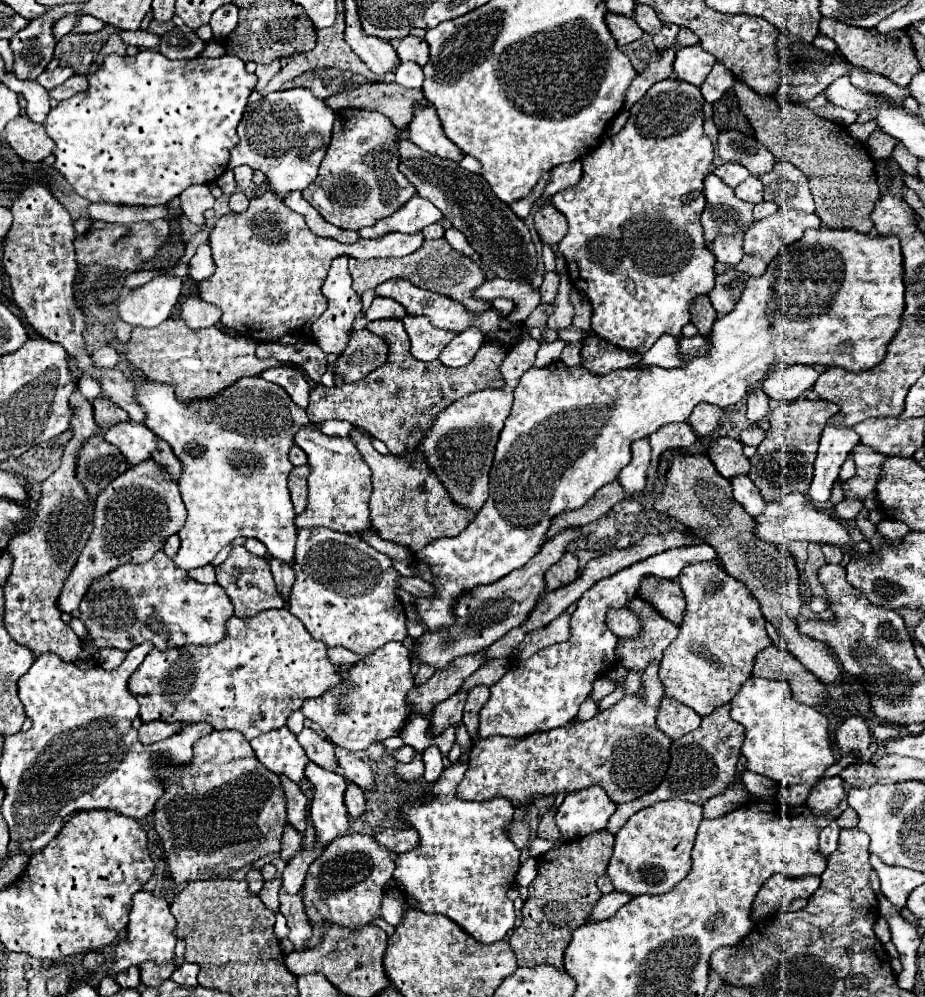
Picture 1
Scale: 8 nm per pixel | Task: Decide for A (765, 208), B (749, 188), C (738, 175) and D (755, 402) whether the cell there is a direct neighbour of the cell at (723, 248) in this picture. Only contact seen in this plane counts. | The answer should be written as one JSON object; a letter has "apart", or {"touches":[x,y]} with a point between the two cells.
{"A":"apart","B":"apart","C":"apart","D":"apart"}

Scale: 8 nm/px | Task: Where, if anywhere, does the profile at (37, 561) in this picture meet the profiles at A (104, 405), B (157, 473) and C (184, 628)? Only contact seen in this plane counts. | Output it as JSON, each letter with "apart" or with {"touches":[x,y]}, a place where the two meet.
{"A":{"touches":[94,415]},"B":{"touches":[75,562]},"C":{"touches":[80,651]}}

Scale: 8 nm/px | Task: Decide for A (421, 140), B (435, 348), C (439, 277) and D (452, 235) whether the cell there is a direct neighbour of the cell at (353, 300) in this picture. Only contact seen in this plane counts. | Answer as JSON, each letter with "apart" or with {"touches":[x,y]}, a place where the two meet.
{"A":"apart","B":"apart","C":{"touches":[352,278]},"D":"apart"}

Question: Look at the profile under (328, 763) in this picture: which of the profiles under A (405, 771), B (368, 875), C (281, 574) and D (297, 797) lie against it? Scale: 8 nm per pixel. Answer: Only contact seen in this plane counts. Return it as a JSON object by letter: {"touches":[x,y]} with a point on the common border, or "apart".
{"A":"apart","B":"apart","C":"apart","D":"apart"}

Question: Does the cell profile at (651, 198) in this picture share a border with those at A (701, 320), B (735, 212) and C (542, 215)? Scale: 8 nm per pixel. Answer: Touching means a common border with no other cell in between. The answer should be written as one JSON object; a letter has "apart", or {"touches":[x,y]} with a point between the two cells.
{"A":{"touches":[691,302]},"B":{"touches":[703,209]},"C":{"touches":[564,218]}}

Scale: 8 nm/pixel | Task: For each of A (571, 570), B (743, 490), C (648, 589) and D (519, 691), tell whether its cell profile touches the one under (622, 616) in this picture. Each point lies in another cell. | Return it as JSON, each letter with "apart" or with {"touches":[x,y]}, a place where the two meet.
{"A":"apart","B":"apart","C":"apart","D":{"touches":[607,624]}}

